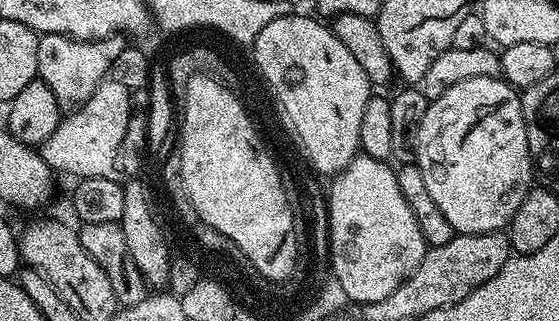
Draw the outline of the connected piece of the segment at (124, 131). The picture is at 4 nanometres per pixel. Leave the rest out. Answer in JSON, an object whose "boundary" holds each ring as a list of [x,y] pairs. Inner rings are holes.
{"boundary":[[[127,46],[123,50],[123,54],[119,54],[119,58],[115,58],[115,62],[110,66],[109,72],[101,81],[95,90],[95,94],[91,94],[91,98],[87,98],[87,102],[82,108],[70,111],[60,122],[55,130],[55,134],[51,134],[51,138],[47,138],[47,142],[43,142],[39,146],[41,157],[47,162],[47,166],[51,166],[54,173],[61,174],[66,172],[72,178],[111,178],[111,182],[128,182],[138,175],[137,172],[141,168],[141,155],[146,155],[146,132],[149,124],[149,81],[150,81],[151,60],[144,56],[139,49],[133,46]]]}

